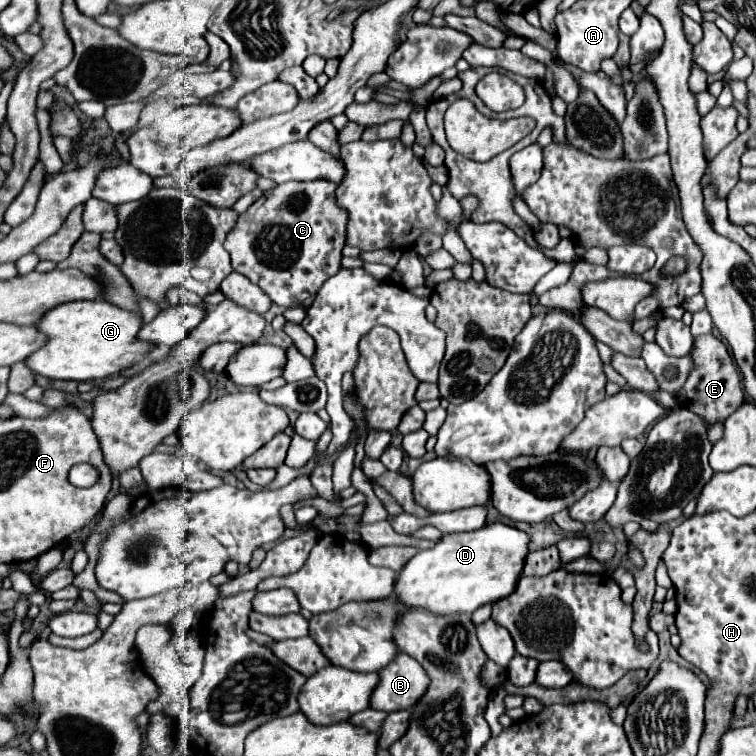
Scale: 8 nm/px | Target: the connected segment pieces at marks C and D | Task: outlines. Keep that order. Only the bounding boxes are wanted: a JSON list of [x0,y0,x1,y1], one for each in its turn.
[[224,179,348,307],[396,523,530,615]]

